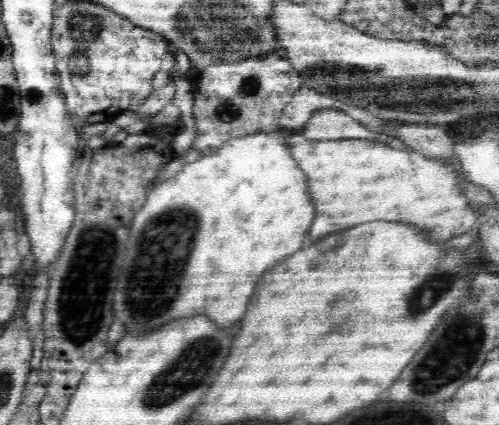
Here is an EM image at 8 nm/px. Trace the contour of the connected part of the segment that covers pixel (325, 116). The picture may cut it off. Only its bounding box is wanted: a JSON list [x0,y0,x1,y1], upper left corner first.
[303,108,412,151]

